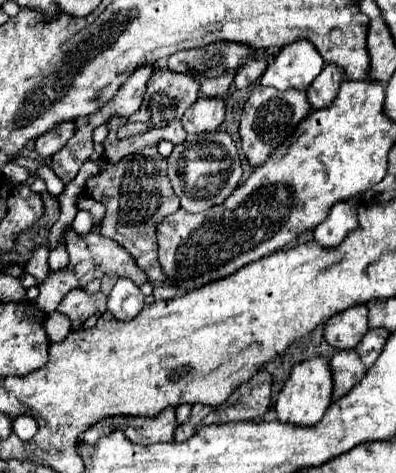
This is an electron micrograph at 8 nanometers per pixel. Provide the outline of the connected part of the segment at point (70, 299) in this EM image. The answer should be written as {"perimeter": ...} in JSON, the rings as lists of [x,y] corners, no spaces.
{"perimeter":[[[73,289],[63,297],[57,311],[71,319],[73,329],[89,329],[107,311],[105,301],[107,299],[103,293],[89,295],[83,289]]]}

